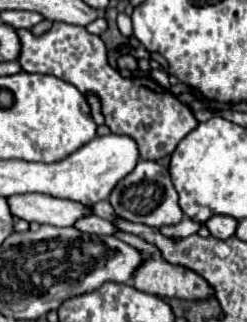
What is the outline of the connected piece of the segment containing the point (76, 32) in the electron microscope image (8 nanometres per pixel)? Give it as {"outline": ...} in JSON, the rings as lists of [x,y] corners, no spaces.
{"outline":[[[54,22],[52,28],[42,36],[34,36],[30,30],[16,30],[16,34],[20,38],[18,62],[22,70],[30,74],[54,74],[56,78],[76,86],[82,94],[98,96],[106,126],[114,134],[134,138],[138,142],[142,160],[160,160],[172,156],[178,142],[198,126],[192,110],[150,76],[120,76],[108,64],[106,46],[100,36],[88,34],[86,28]]]}

